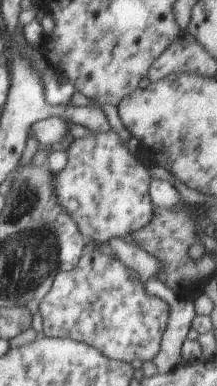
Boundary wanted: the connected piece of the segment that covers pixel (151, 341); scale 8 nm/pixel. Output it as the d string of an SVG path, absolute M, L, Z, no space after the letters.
M84 249L79 262L69 271L59 271L49 292L40 300L39 314L43 320L42 335L51 338L84 342L99 350L103 356L132 364L136 359L151 361L160 349L160 342L168 325L170 307L164 299L147 293L147 284L131 279L131 270L106 249Z

